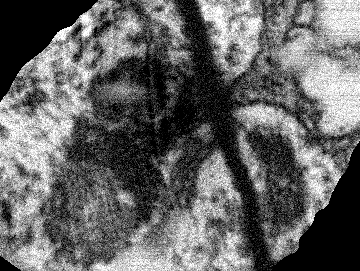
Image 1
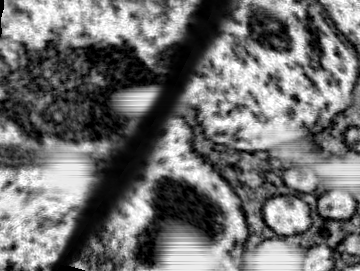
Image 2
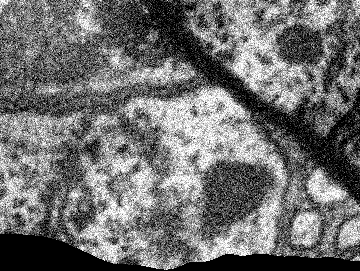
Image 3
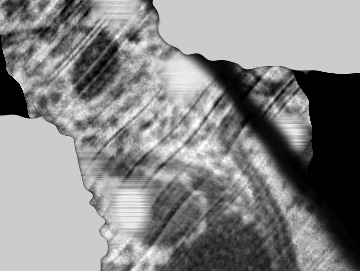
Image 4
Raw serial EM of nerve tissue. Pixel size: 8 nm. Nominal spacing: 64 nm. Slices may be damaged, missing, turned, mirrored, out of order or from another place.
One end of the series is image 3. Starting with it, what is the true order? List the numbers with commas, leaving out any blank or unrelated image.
3, 2, 1, 4

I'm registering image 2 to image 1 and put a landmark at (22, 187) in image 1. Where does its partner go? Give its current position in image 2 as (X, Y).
(26, 20)

